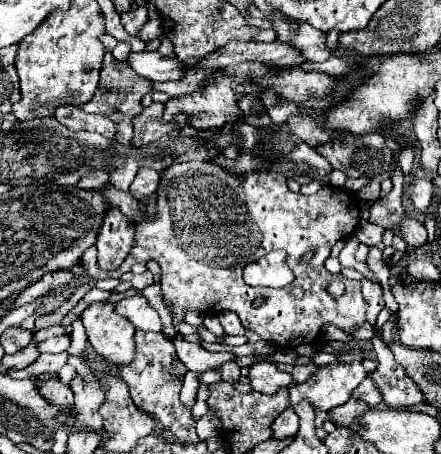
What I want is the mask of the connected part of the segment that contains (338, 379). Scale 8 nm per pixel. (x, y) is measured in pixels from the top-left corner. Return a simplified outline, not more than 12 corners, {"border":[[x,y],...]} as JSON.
{"border":[[359,349],[345,365],[323,365],[289,387],[289,405],[307,399],[315,411],[349,401],[365,379]]}

